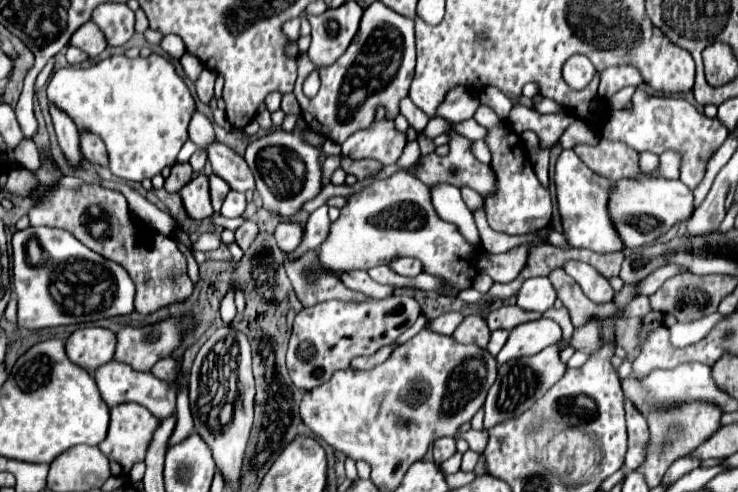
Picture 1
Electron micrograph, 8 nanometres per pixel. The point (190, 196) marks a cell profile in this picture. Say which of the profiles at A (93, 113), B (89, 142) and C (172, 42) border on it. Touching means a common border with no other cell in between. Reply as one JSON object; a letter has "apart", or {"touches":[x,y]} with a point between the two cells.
{"A":"apart","B":"apart","C":"apart"}

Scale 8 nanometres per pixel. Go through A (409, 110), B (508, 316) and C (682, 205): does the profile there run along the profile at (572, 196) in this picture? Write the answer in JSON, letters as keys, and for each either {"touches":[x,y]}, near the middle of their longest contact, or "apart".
{"A":"apart","B":"apart","C":{"touches":[609,217]}}

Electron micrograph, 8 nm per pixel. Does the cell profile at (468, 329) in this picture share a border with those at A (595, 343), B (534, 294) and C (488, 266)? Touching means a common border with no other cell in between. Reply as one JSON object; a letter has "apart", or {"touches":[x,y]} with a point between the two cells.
{"A":"apart","B":"apart","C":"apart"}

